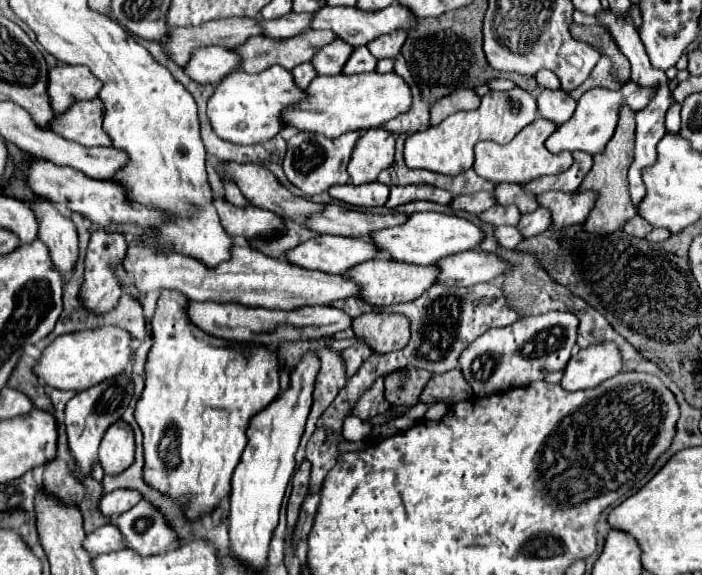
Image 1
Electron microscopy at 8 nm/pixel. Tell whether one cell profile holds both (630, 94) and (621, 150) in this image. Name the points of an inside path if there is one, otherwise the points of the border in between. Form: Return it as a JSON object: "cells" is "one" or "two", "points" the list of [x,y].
{"cells":"two","points":[[592,156],[605,152],[607,143],[615,134],[620,110],[622,108],[629,108],[636,112]]}

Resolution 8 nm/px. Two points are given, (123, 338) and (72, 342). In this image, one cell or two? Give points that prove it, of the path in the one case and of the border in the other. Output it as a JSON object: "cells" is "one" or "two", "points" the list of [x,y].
{"cells":"one","points":[[98,338]]}

